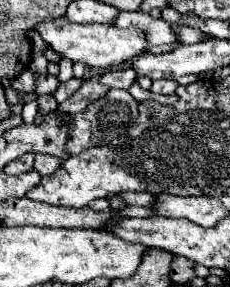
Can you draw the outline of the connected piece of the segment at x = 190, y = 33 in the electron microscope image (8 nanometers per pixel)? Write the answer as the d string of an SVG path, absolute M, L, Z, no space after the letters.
M171 24L175 26L175 34L179 34L179 40L183 44L193 44L193 42L201 42L205 32L201 30L195 30L195 28L189 28L189 26L183 26L183 24Z

